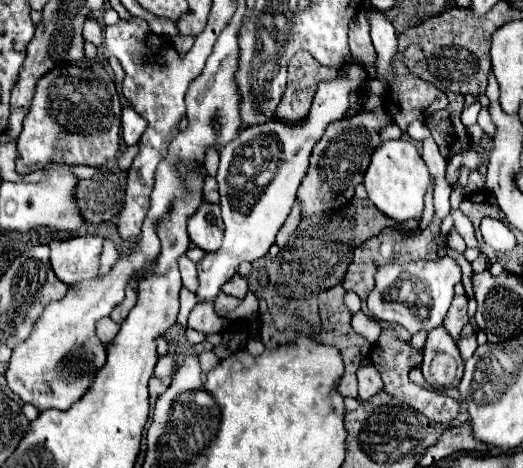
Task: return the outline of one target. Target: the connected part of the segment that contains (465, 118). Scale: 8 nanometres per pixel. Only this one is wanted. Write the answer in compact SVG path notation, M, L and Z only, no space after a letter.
M473 102L471 106L465 106L465 108L463 108L463 112L461 112L461 122L463 122L465 128L469 128L469 126L475 124L475 118L478 117L480 110L481 105L479 102Z

